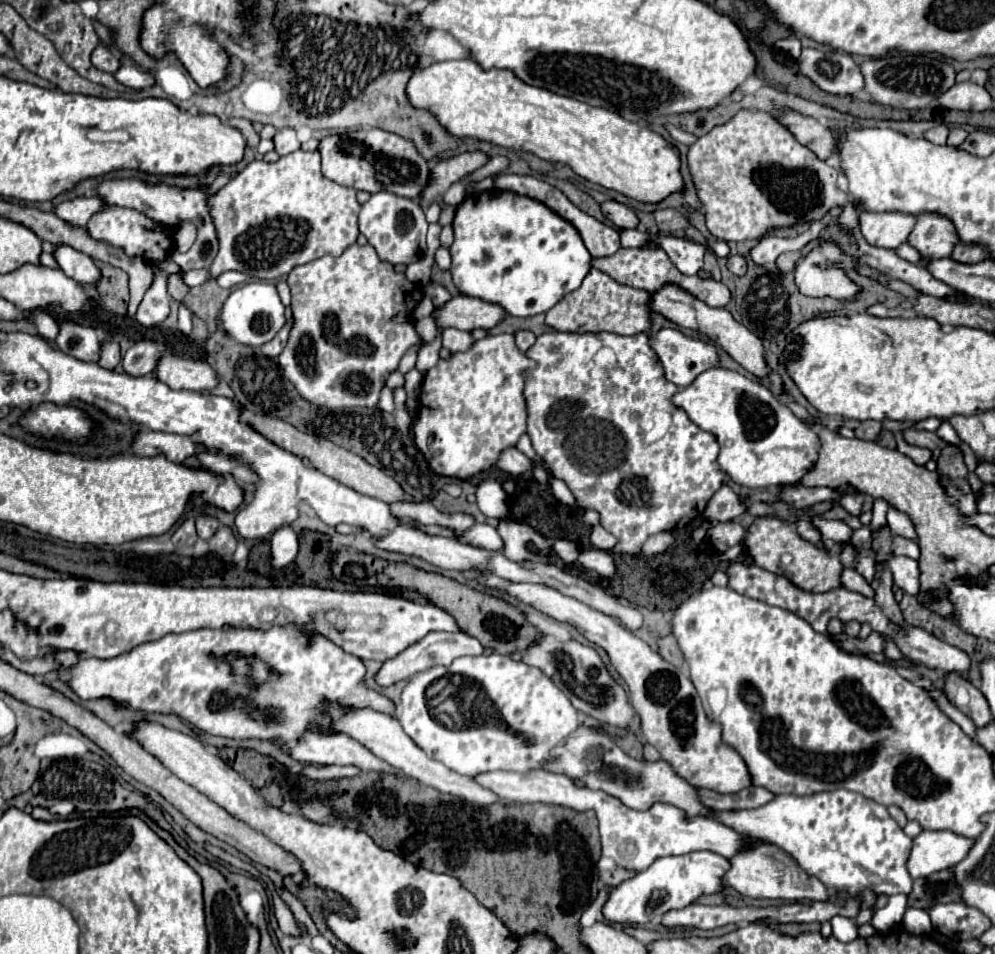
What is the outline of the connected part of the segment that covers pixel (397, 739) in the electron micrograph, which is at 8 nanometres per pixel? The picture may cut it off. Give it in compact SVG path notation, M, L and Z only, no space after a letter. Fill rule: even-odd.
M331 704L329 706L329 716L333 720L333 728L337 732L343 732L355 740L359 740L363 746L367 746L369 750L373 750L379 758L387 760L389 764L397 766L405 776L409 778L415 778L419 780L421 784L425 786L431 786L431 788L437 788L439 792L443 794L451 794L451 796L457 796L469 804L475 804L479 808L483 806L489 806L489 804L495 804L495 802L505 802L507 800L501 800L495 792L491 792L489 788L483 788L481 784L475 782L475 778L471 776L463 776L463 774L457 774L457 772L451 772L447 766L439 764L437 760L431 760L401 728L401 724L391 718L391 716L385 716L381 712L375 712L375 710L369 710L369 708L363 708L363 710L347 710L347 708L341 708L337 704Z

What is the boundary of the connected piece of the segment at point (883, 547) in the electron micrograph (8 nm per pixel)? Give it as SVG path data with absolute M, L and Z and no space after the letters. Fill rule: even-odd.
M883 526L883 528L879 528L879 530L875 532L873 542L871 542L871 548L873 548L877 554L887 556L887 554L891 554L891 542L893 542L891 530L889 530L889 526Z

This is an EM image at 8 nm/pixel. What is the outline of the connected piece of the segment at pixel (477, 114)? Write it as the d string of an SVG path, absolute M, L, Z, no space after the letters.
M473 60L433 62L427 68L415 68L411 80L407 82L407 100L413 108L433 114L437 122L457 138L477 138L507 150L531 152L543 160L563 162L589 182L611 188L633 200L659 202L683 186L679 172L679 150L669 146L659 134L641 124L627 122L605 108L595 108L575 98L523 84L513 72L507 70L483 70Z

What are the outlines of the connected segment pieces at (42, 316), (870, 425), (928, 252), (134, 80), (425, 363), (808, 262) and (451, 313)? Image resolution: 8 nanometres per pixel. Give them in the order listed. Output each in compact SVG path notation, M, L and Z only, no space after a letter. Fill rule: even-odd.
M39 310L39 312L35 312L35 318L33 318L33 320L35 320L41 336L45 336L45 338L49 338L49 340L55 340L55 336L57 336L57 322L55 322L55 318L51 316L51 312Z
M865 420L859 424L859 428L855 428L855 434L857 438L861 440L879 440L879 434L881 434L881 422L875 422L875 420Z
M919 216L907 242L923 256L949 258L957 244L957 236L949 220L937 216Z
M121 64L119 70L113 74L115 80L119 80L123 86L127 88L133 88L133 90L143 90L143 88L149 88L153 86L153 76L131 66L131 64Z
M437 328L435 340L431 344L427 344L425 348L421 348L421 352L417 356L417 366L415 368L421 374L425 374L429 368L433 368L437 364L437 360L439 360L439 352L441 352L441 340L439 340L439 336L441 336L441 332L443 332L443 328Z
M823 242L821 246L809 244L805 258L801 258L801 262L795 270L795 284L805 296L811 296L811 298L831 296L837 302L853 300L855 294L859 292L859 286L847 278L845 268L849 268L849 260L837 242ZM829 264L837 264L837 266L829 266Z
M455 296L445 306L433 310L433 318L437 326L453 326L459 330L491 330L503 318L505 310L499 304L491 304L471 296Z

